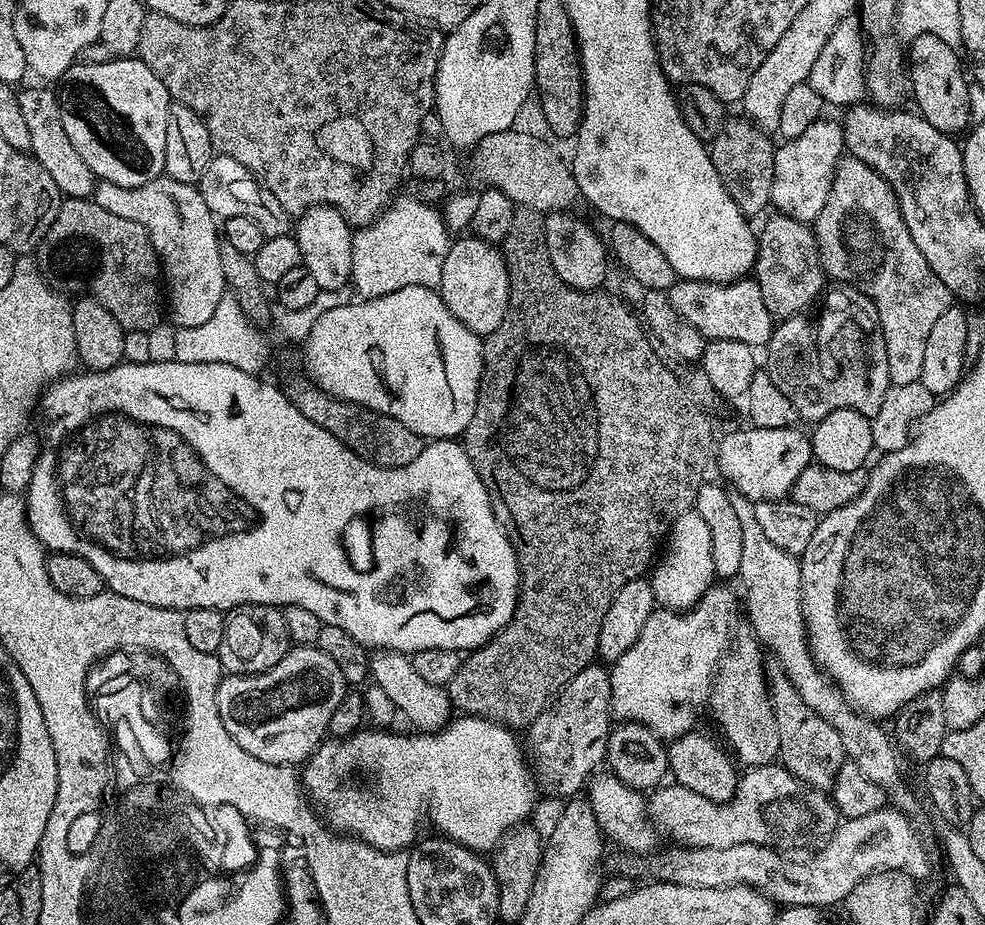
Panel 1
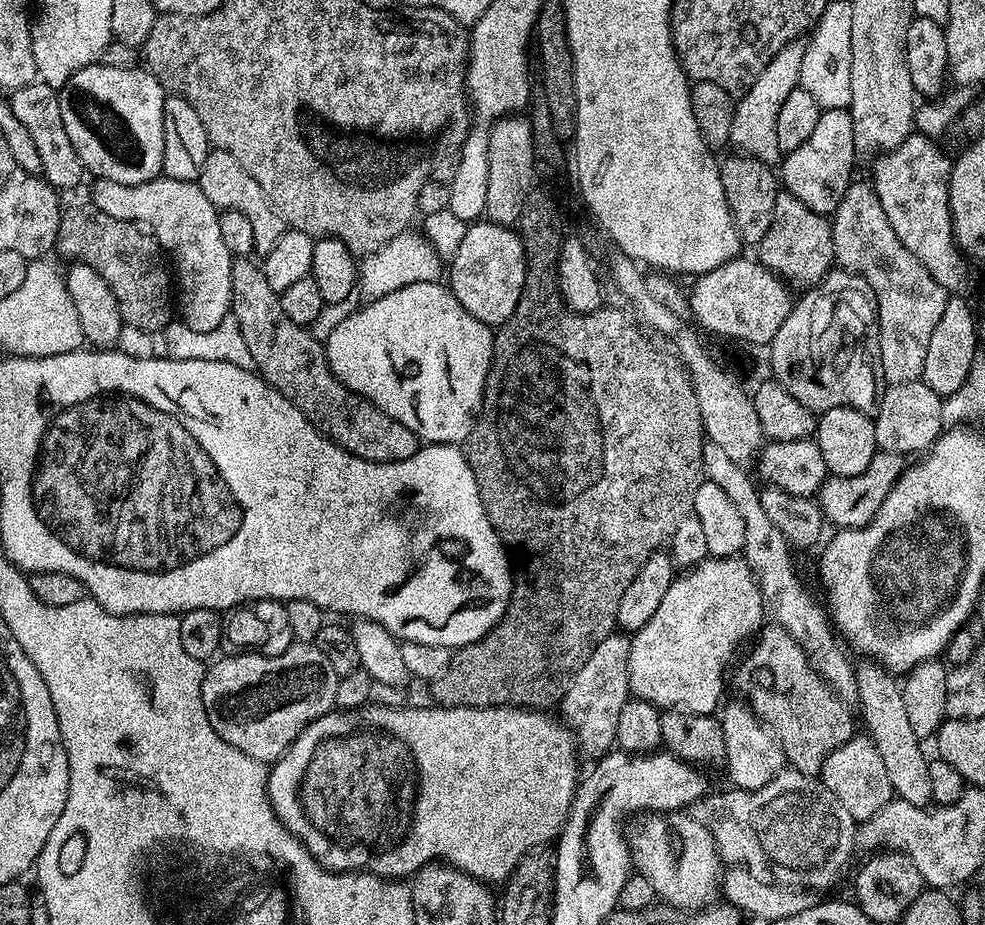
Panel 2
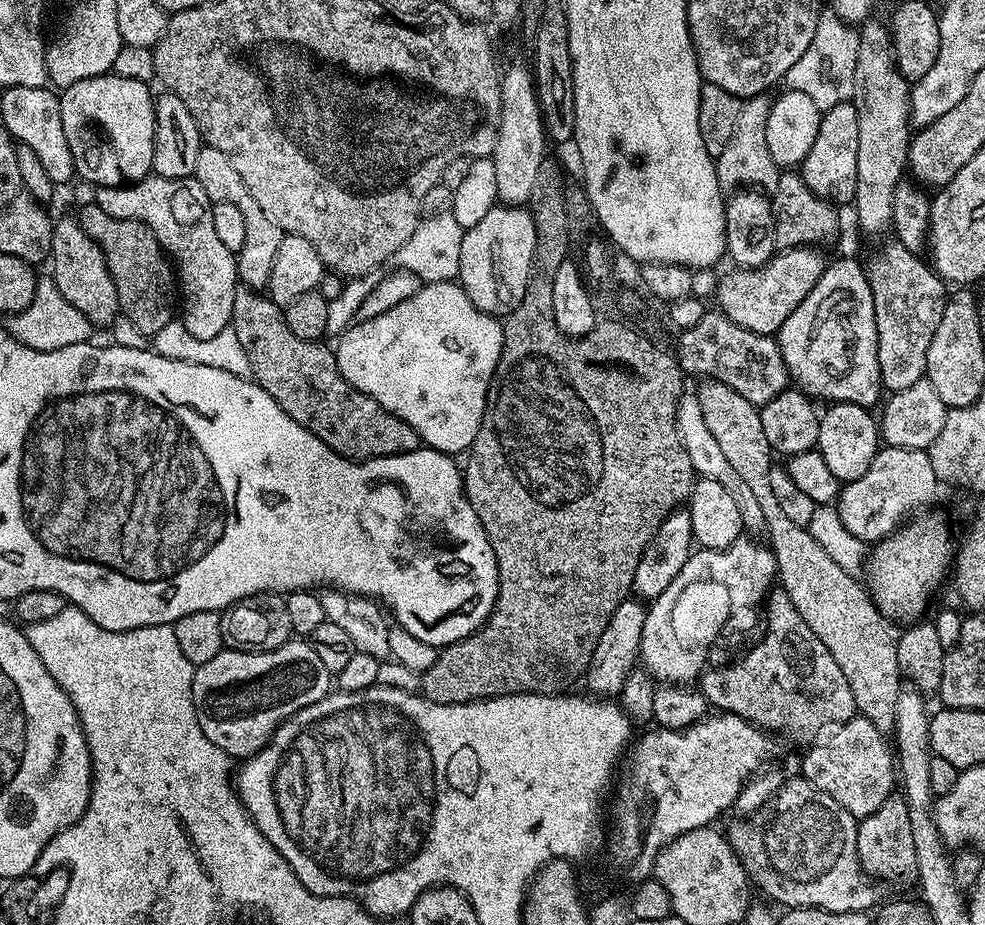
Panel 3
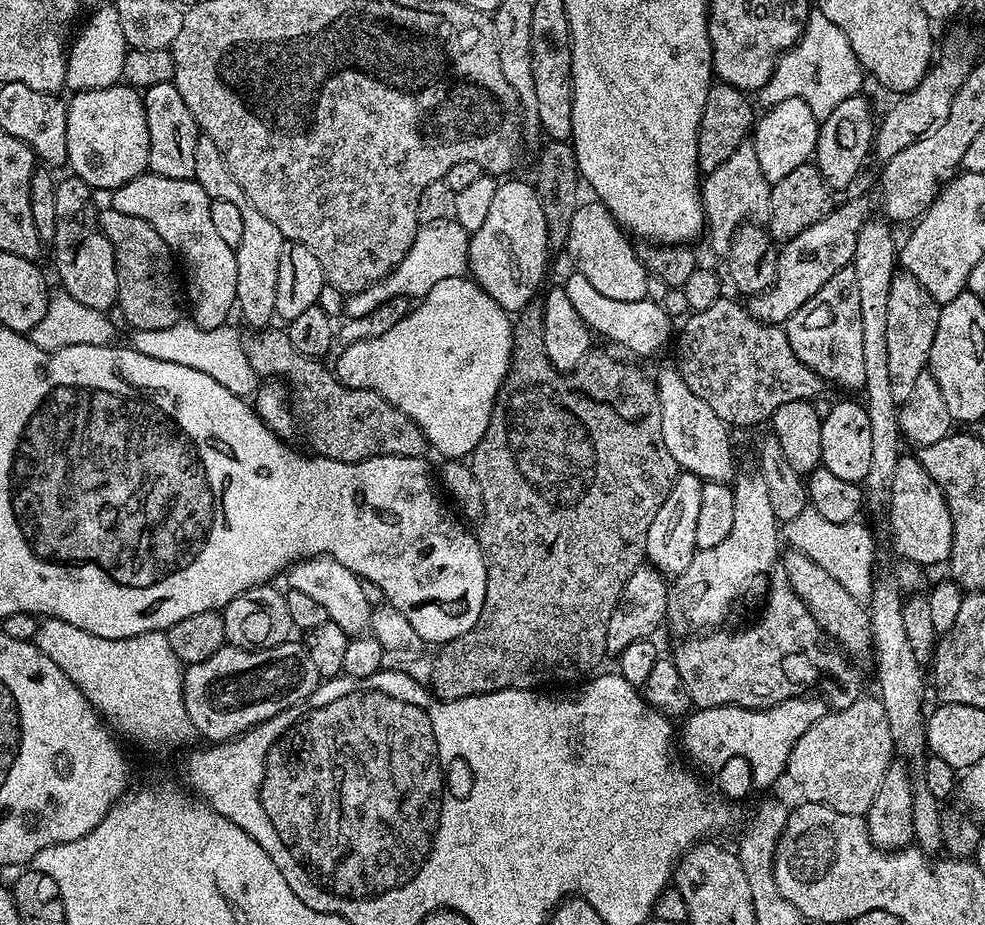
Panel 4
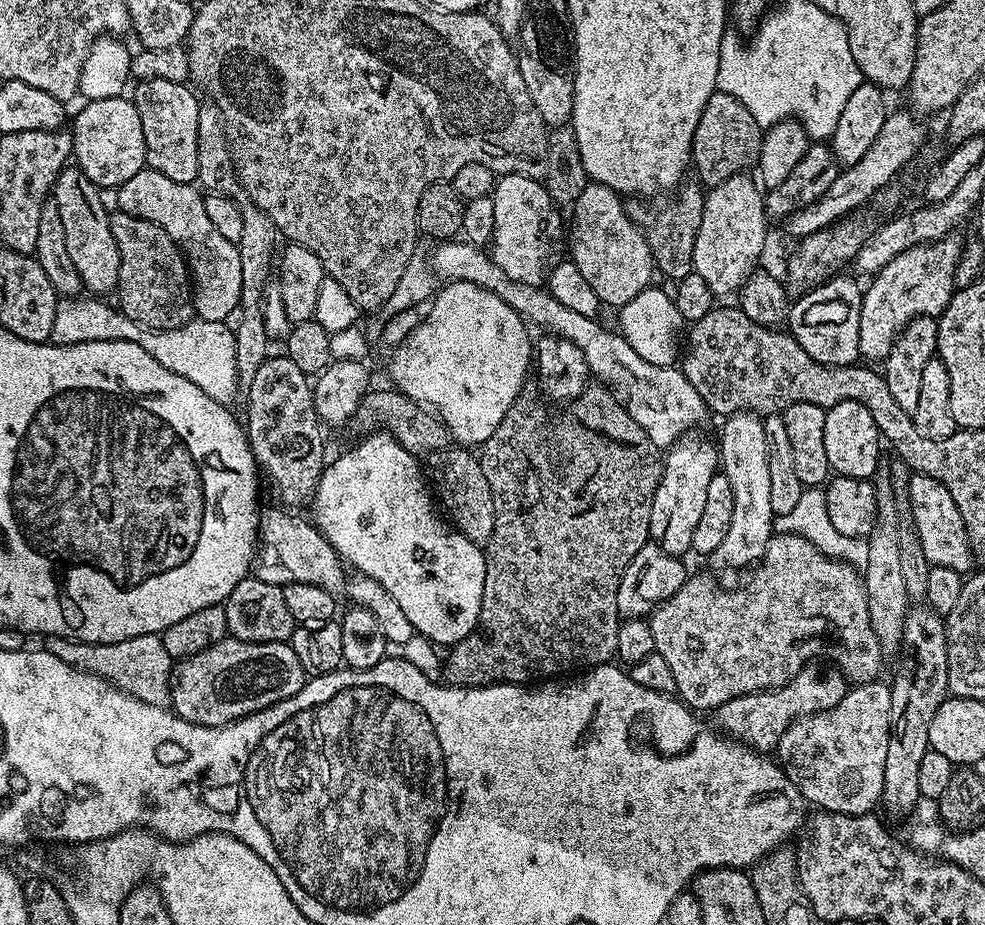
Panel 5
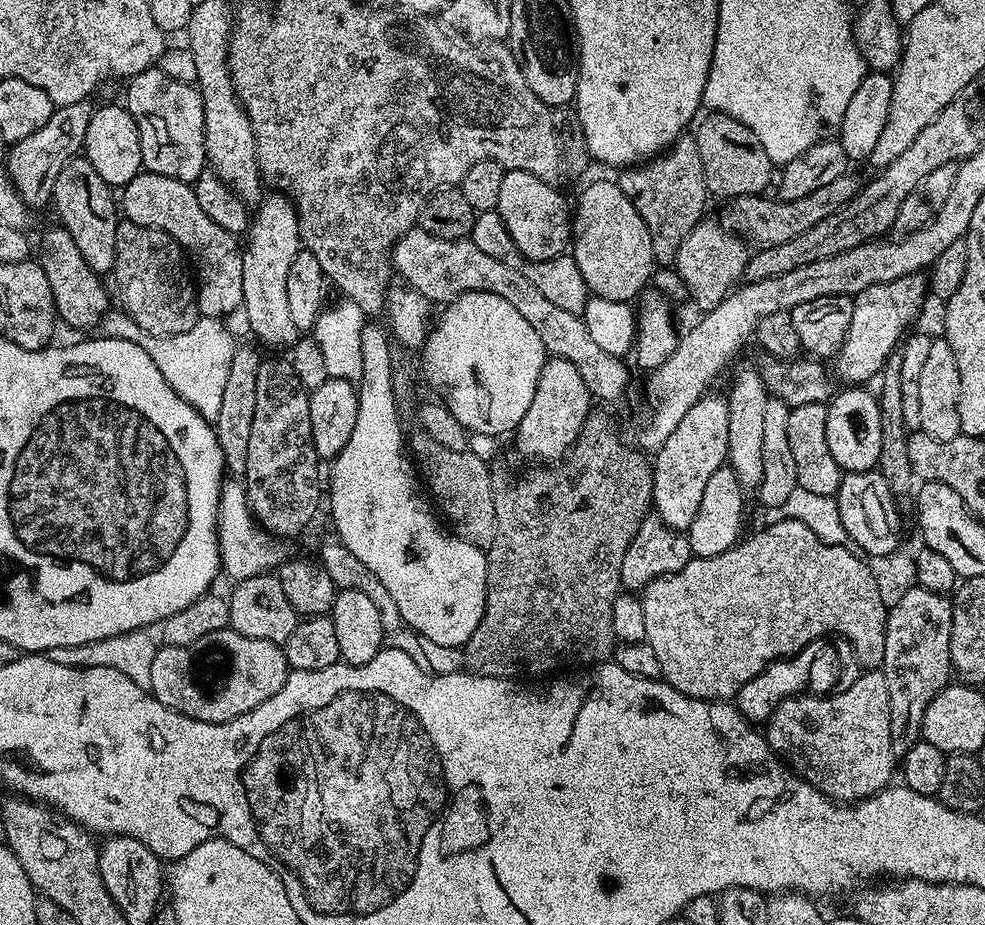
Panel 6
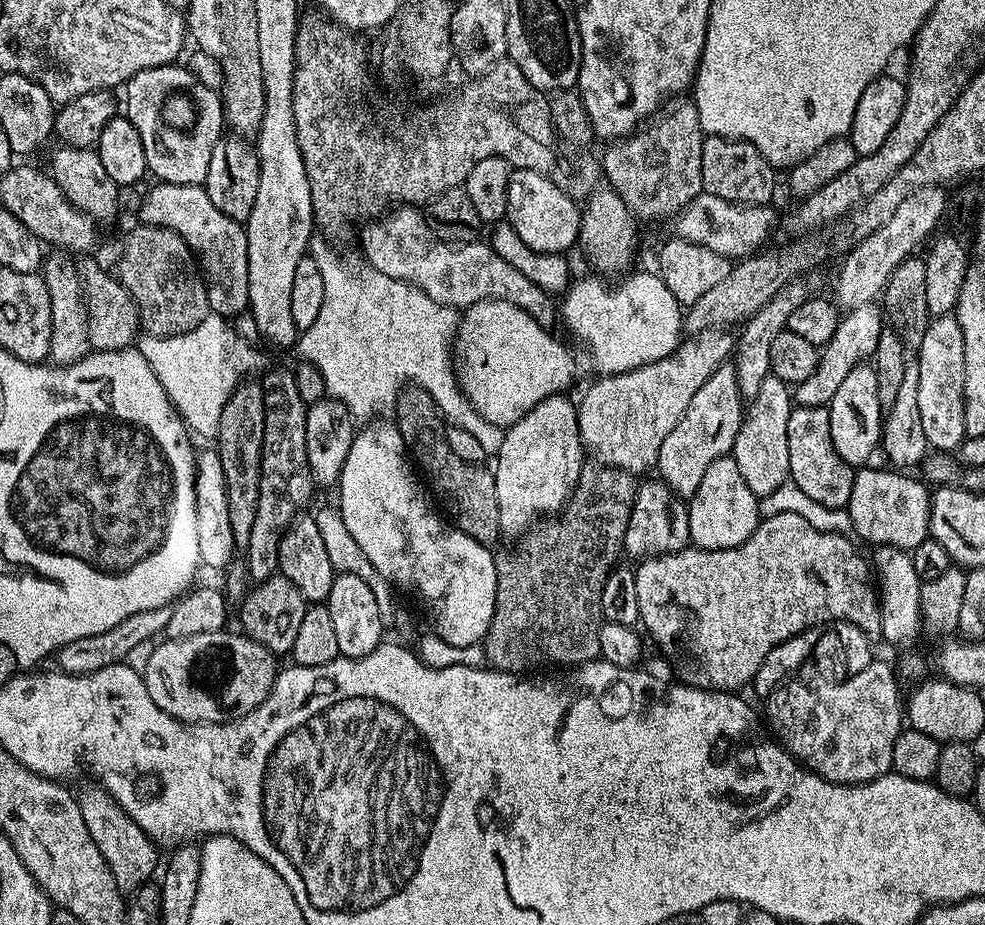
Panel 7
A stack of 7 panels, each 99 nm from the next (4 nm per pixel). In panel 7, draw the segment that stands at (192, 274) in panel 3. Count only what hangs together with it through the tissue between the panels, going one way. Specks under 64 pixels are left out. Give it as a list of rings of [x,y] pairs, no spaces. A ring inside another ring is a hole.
[[[153,183],[153,188],[140,204],[140,224],[168,228],[195,255],[204,282],[208,286],[208,306],[215,315],[233,318],[248,308],[247,292],[247,234],[245,225],[226,218],[199,184]]]

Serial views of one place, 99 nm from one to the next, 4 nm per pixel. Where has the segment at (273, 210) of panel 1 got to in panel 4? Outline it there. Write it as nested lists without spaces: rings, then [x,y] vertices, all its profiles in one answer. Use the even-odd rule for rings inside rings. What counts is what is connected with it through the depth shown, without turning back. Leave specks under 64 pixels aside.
[[[197,135],[194,146],[194,174],[196,183],[206,190],[209,200],[221,200],[222,202],[234,202],[242,213],[242,238],[234,249],[236,265],[238,266],[238,286],[236,287],[236,303],[238,312],[244,315],[244,320],[252,330],[263,330],[273,323],[276,316],[274,297],[278,295],[278,257],[282,255],[282,246],[286,242],[282,230],[262,214],[246,198],[246,190],[238,186],[238,182],[230,174],[230,170],[224,161],[222,150],[210,142],[206,135]]]

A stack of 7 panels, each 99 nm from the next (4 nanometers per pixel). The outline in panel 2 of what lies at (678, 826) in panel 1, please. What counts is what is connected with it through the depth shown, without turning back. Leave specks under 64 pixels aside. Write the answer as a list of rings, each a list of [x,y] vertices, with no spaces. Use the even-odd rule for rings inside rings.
[[[786,766],[758,790],[751,792],[729,787],[727,791],[705,794],[694,804],[696,819],[710,830],[710,834],[714,834],[718,854],[725,865],[749,868],[758,878],[801,890],[821,890],[839,882],[856,848],[858,824],[846,806],[842,806],[842,802],[838,802],[838,798],[834,798],[819,779]]]

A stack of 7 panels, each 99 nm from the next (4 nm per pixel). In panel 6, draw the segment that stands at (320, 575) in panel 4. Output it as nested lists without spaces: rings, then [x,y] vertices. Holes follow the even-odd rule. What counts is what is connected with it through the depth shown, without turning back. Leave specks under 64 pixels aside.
[[[238,478],[225,479],[220,490],[217,536],[221,569],[226,576],[233,576],[236,582],[271,573],[290,556],[290,552],[284,549],[285,541],[265,531],[257,523],[244,493],[243,481]]]

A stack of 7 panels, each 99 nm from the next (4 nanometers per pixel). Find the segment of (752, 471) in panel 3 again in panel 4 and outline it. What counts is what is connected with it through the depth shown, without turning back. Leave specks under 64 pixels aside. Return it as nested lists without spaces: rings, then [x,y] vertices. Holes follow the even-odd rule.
[[[790,548],[783,553],[782,567],[787,574],[791,588],[802,598],[803,604],[810,610],[820,628],[837,645],[842,644],[840,646],[852,656],[855,656],[854,654],[864,654],[867,651],[869,653],[871,651],[873,647],[871,613],[861,601],[854,598],[822,566],[814,563],[808,555],[798,549]]]

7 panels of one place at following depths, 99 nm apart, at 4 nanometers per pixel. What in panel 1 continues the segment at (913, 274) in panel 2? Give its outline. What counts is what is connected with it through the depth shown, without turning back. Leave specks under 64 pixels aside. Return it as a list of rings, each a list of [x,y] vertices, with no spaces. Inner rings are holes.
[[[841,159],[830,186],[830,198],[826,198],[822,214],[818,214],[814,221],[814,231],[820,251],[820,264],[825,273],[831,279],[833,276],[833,281],[850,284],[859,292],[865,292],[874,302],[886,342],[886,362],[890,366],[892,384],[906,386],[919,380],[926,355],[926,337],[934,327],[934,322],[938,322],[938,317],[953,307],[954,297],[945,283],[935,276],[930,264],[922,256],[922,251],[914,244],[906,222],[903,221],[899,198],[895,196],[894,190],[866,162]]]

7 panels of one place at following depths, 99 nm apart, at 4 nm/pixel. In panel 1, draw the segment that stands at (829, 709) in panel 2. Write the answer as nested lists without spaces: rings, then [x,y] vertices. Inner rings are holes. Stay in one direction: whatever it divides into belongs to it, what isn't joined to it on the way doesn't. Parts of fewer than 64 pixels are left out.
[[[769,667],[766,675],[770,681],[774,718],[778,722],[779,763],[803,784],[821,790],[831,789],[838,770],[846,763],[846,753],[842,738],[838,738],[838,730],[834,730],[834,726],[830,726],[825,719],[818,718],[818,714],[814,714],[814,710],[802,702],[802,694],[798,694],[798,690],[788,681],[783,668]]]

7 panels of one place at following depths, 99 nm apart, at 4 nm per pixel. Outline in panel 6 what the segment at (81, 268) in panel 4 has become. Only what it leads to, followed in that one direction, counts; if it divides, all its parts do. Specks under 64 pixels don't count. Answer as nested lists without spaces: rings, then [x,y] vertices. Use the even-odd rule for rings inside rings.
[[[83,155],[74,157],[62,166],[62,174],[58,174],[58,182],[54,182],[52,191],[52,204],[60,215],[59,223],[70,230],[70,238],[74,238],[86,266],[101,274],[111,273],[116,267],[118,200],[112,197],[112,192],[113,185],[103,180]]]

